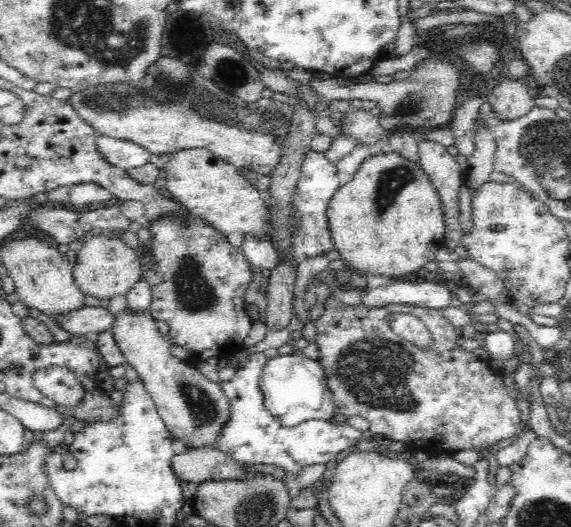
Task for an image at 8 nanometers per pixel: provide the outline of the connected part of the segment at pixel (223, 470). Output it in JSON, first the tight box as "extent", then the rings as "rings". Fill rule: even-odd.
{"extent":[171,448,265,485],"rings":[[[178,448],[171,463],[181,482],[194,482],[196,485],[204,480],[251,480],[265,476],[265,473],[245,466],[244,462],[219,448],[186,451]]]}

